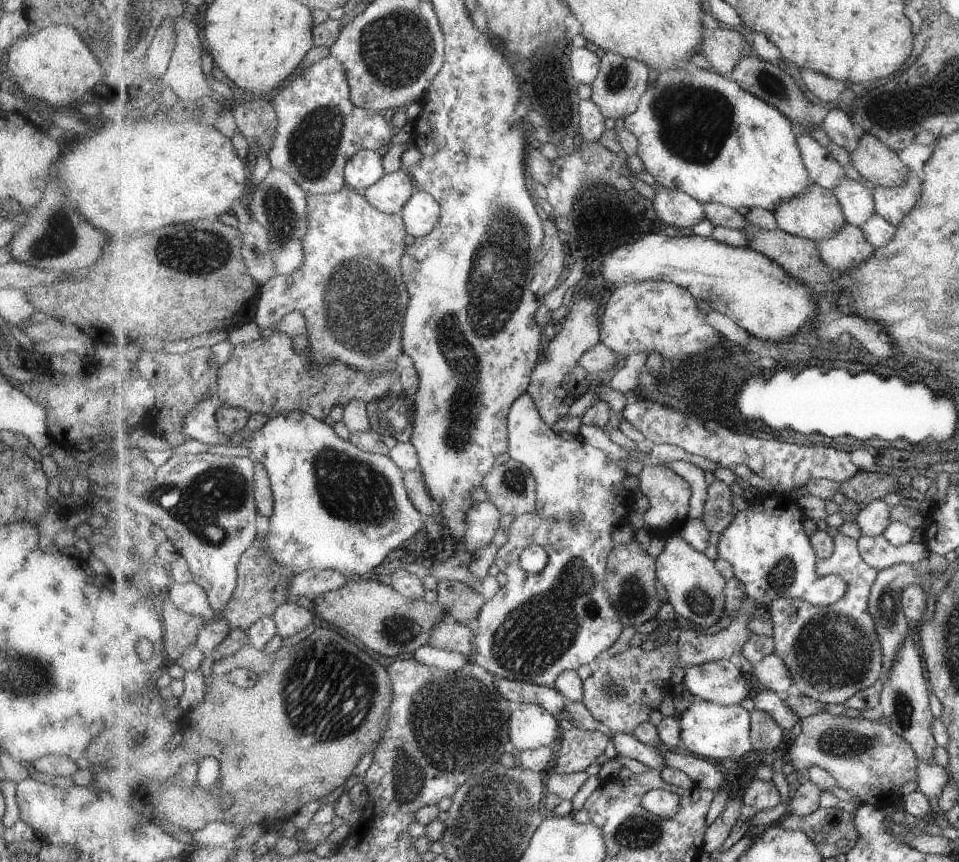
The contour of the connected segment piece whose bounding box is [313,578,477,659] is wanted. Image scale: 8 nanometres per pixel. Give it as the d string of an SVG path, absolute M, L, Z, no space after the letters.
M356 578L355 580L351 580L346 586L343 586L342 588L339 588L335 591L327 592L326 594L323 594L322 596L319 596L315 600L315 606L313 608L313 611L317 615L318 622L328 622L331 624L334 624L337 628L341 628L343 632L346 632L347 634L350 634L353 638L361 641L363 643L363 646L365 646L365 649L368 649L368 651L372 650L373 652L379 653L379 655L387 656L387 658L395 658L395 656L401 656L401 654L411 654L414 655L414 653L419 649L422 648L424 645L430 645L445 651L455 652L458 654L463 654L467 659L469 659L469 656L473 656L476 651L476 632L471 630L469 626L465 626L462 623L459 623L458 621L455 621L452 617L447 616L446 611L437 603L431 603L431 602L425 602L423 599L411 599L408 597L405 597L403 594L400 594L397 592L395 588L392 588L388 581L385 581L384 579L381 580L360 580Z

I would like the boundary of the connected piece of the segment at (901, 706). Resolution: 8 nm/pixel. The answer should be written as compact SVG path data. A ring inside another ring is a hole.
M914 624L912 634L898 655L893 668L885 670L885 674L882 676L879 685L881 690L880 705L883 709L883 716L889 718L893 730L916 750L918 760L932 764L935 750L938 747L936 737L933 735L933 724L936 719L933 718L931 704L929 704L932 689L929 688L930 683L926 678L924 659L917 640L918 625L920 624Z

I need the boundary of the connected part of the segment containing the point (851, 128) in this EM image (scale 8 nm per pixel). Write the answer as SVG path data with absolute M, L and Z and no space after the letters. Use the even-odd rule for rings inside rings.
M838 108L828 112L821 123L821 128L833 143L842 146L849 153L859 146L863 135L861 127L853 123L849 114Z

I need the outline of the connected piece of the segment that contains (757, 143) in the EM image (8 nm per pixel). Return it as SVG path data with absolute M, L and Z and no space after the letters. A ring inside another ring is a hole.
M689 66L685 70L677 68L677 70L663 72L657 77L656 82L649 84L649 90L641 96L641 104L639 104L638 110L633 115L627 116L624 123L625 128L633 132L633 135L638 139L638 157L640 157L644 168L654 177L656 184L667 186L671 190L680 190L702 203L723 204L723 206L729 206L729 208L735 210L741 206L746 206L748 209L764 208L769 212L774 212L781 202L803 194L811 184L815 184L804 162L801 148L797 144L799 134L797 134L791 120L785 114L779 112L775 106L769 104L768 101L747 92L744 88L741 88L740 84L731 80L729 76L721 75L715 71L709 72L709 70L702 70L696 66Z

